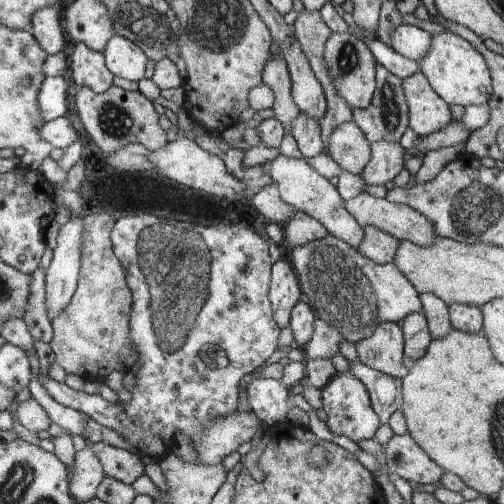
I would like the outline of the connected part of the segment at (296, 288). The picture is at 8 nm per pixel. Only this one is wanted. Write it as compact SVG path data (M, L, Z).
M282 259L274 262L273 286L270 296L273 301L273 317L278 326L289 326L291 310L302 300L299 280L294 275L290 265Z

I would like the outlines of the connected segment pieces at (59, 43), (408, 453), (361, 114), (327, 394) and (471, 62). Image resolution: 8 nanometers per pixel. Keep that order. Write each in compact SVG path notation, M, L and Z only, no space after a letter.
M44 7L34 13L32 35L45 49L48 56L62 53L66 45L64 23L59 19L58 11L53 7Z
M410 433L394 435L385 443L386 462L390 474L404 478L414 487L420 484L437 484L444 474L410 436Z
M376 63L375 91L366 108L353 109L353 121L369 143L374 142L400 142L400 137L409 126L409 110L402 88L402 79L388 72L384 66Z
M338 372L321 390L323 409L327 415L328 430L334 436L348 436L354 442L370 440L381 426L378 415L374 412L366 386L351 372Z
M449 34L432 35L430 52L419 64L420 72L426 76L434 92L449 105L480 106L489 104L492 98L492 78L486 60L468 40Z

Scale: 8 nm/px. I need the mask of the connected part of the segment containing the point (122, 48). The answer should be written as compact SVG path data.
M116 32L103 53L106 55L106 66L109 66L115 76L137 83L144 78L148 64L147 54L129 38Z

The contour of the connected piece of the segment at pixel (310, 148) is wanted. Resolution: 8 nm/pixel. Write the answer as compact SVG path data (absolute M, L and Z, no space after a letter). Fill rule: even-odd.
M300 112L292 120L290 134L294 136L302 156L306 157L306 159L312 158L312 156L318 156L324 149L321 126L314 118L310 118L308 114Z

